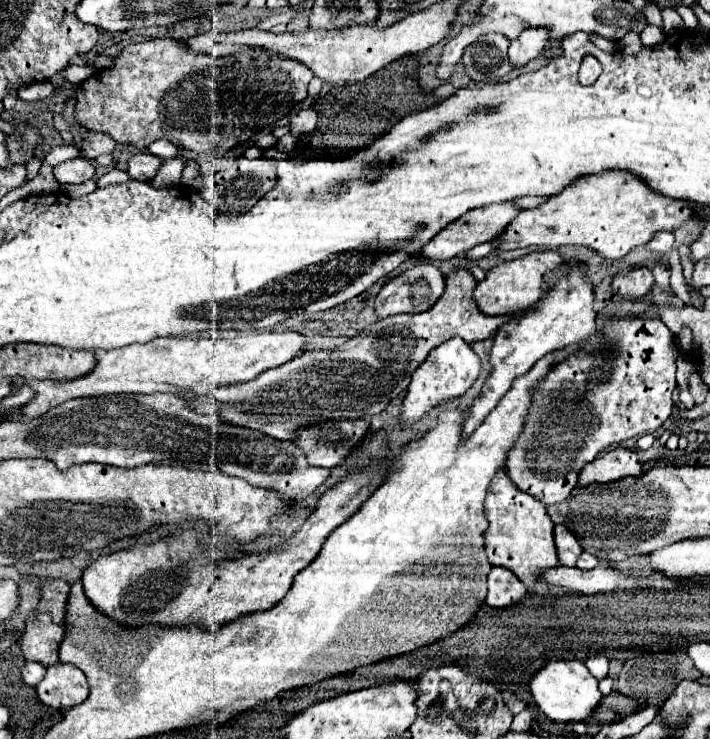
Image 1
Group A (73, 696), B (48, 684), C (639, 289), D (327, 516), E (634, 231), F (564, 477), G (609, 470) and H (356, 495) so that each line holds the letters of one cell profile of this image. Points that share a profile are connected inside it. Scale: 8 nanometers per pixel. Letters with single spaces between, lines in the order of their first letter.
A B
C
D H
E
F
G

